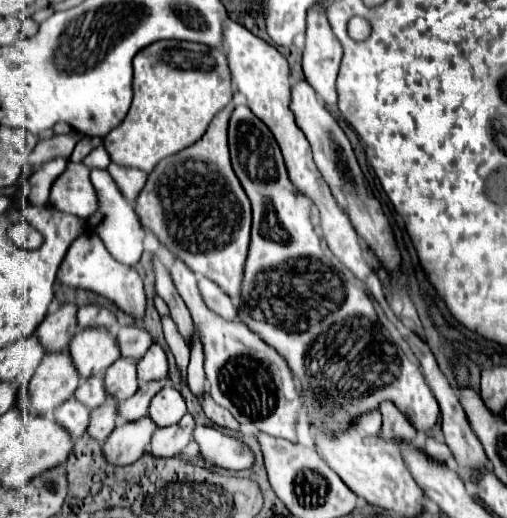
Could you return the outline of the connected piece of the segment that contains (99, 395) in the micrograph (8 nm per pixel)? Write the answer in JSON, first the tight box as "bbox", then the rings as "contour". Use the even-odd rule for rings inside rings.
{"bbox":[75,373,107,409],"contour":[[[97,373],[89,379],[83,379],[81,385],[75,391],[75,397],[83,403],[89,405],[89,409],[99,407],[105,399],[107,399],[107,391],[105,391],[105,383],[103,383],[103,373]]]}

